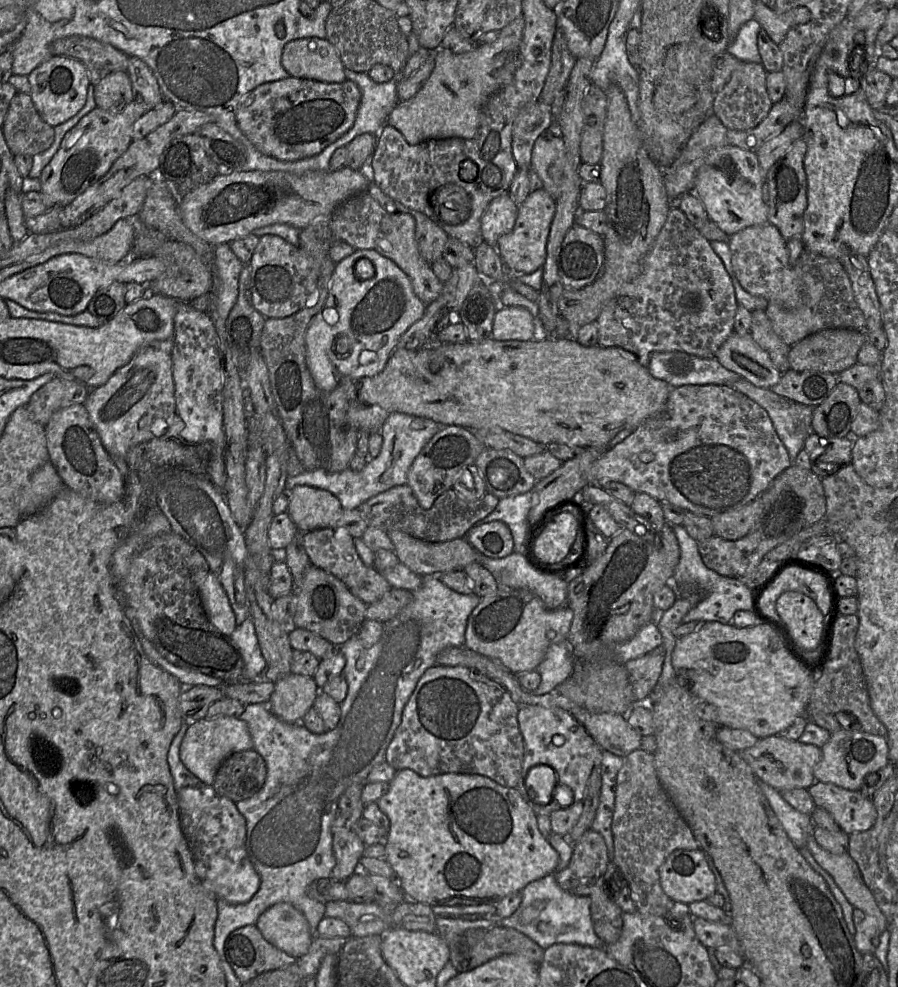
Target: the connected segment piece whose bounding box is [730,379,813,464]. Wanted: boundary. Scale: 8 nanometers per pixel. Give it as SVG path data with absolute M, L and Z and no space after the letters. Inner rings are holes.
M740 379L730 387L765 409L788 451L790 461L794 464L797 454L803 449L806 437L812 433L813 407L789 401L770 389L755 387L746 379Z

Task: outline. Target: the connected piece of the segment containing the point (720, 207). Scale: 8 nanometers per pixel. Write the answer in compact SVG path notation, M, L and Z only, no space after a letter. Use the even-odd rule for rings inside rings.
M724 146L708 152L696 173L693 192L702 202L709 220L731 236L744 228L768 223L769 206L762 199L764 182L755 152Z

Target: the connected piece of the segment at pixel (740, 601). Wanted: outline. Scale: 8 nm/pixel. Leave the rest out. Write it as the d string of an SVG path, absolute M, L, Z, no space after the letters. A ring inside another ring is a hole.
M683 525L672 527L678 540L680 558L670 584L675 589L679 585L694 585L696 591L701 592L701 600L683 617L682 623L699 621L729 624L737 611L750 611L753 602L752 587L748 588L737 578L723 577L708 569L701 558L698 542L689 536Z

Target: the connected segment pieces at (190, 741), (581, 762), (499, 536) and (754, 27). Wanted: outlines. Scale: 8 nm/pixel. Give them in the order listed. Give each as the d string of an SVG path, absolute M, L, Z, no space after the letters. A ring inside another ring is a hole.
M219 716L204 718L189 725L180 745L180 759L185 767L205 785L212 785L221 763L235 752L252 750L253 740L248 725L240 718Z
M537 705L520 706L517 716L524 742L524 759L521 776L516 789L536 815L549 816L552 812L582 802L589 777L596 765L601 765L603 750L567 711L544 708ZM536 765L551 767L556 773L556 785L551 802L547 805L535 803L529 797L525 780L529 770Z
M494 520L473 526L466 535L473 548L491 558L504 558L514 551L514 540L507 524Z
M755 18L744 23L726 48L726 52L740 61L761 63L762 59L757 45L757 37L761 28Z

